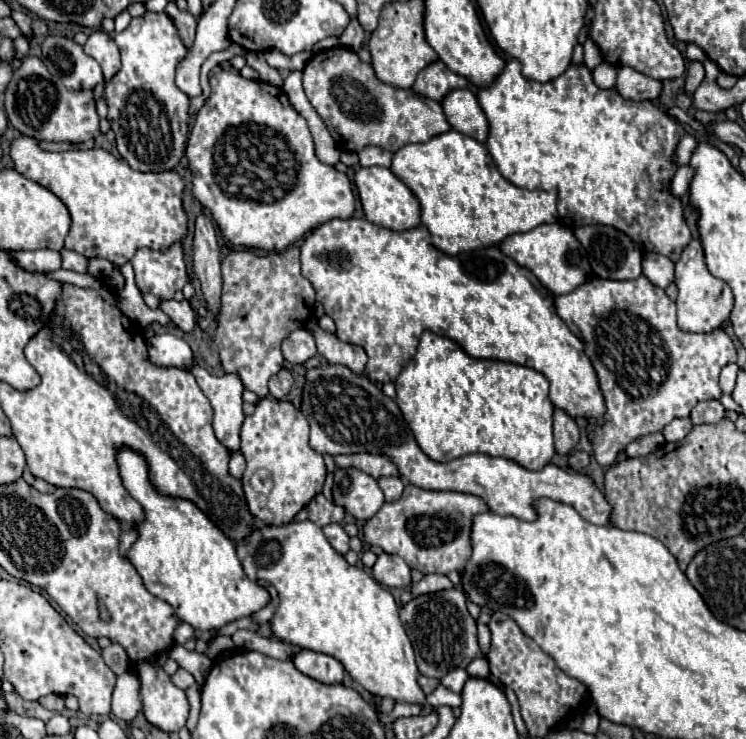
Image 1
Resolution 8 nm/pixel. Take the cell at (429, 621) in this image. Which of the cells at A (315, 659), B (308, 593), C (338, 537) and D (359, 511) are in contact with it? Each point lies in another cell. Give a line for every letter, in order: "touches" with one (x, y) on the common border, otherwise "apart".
A: apart
B: touches (409, 641)
C: apart
D: apart

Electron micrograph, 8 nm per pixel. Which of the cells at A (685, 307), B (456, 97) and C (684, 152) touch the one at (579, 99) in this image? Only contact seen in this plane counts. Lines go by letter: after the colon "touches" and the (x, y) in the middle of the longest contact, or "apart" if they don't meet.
A: touches (683, 249)
B: touches (485, 117)
C: touches (675, 151)

